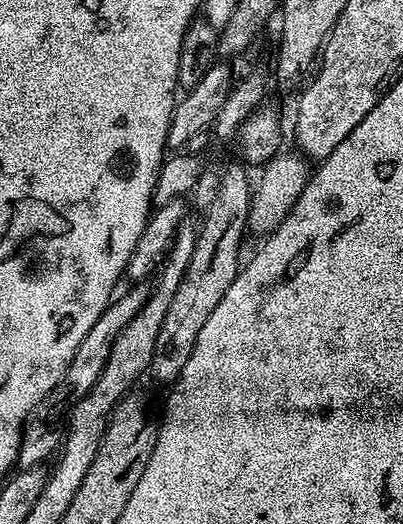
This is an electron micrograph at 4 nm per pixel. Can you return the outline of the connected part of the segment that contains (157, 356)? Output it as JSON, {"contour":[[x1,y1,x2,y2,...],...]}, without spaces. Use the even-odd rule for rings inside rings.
{"contour":[[238,166,229,168,219,179,219,188,203,215,203,227,201,223,198,228,199,236,193,249,193,258,189,261,189,269,185,269,185,277,181,277,181,285,177,285,177,293,165,313,165,321,161,323,149,375,164,385,174,383,181,369,185,369,185,361,189,361,189,353,193,353,193,345,197,345,197,333,201,333,213,309,217,309,221,297,225,297,225,289,229,289,229,285,233,285,239,276,239,246,247,231,253,183,247,180,248,168]]}

